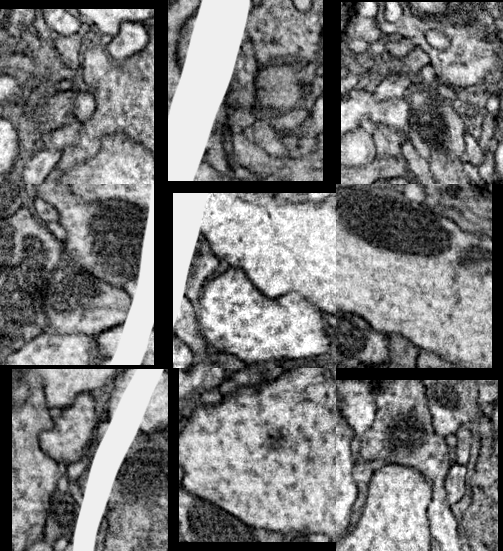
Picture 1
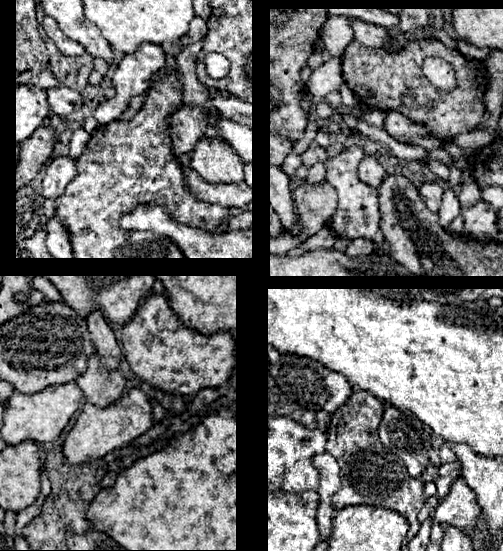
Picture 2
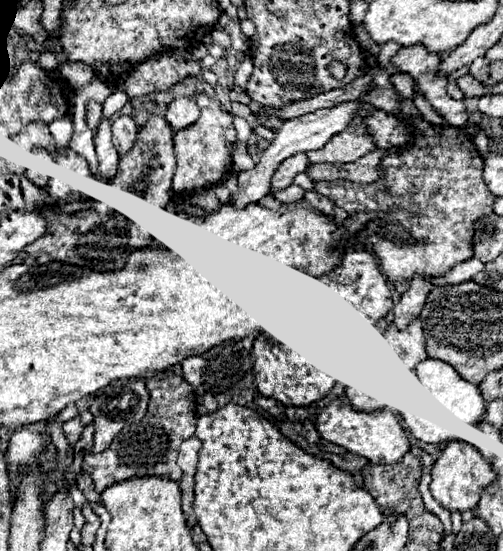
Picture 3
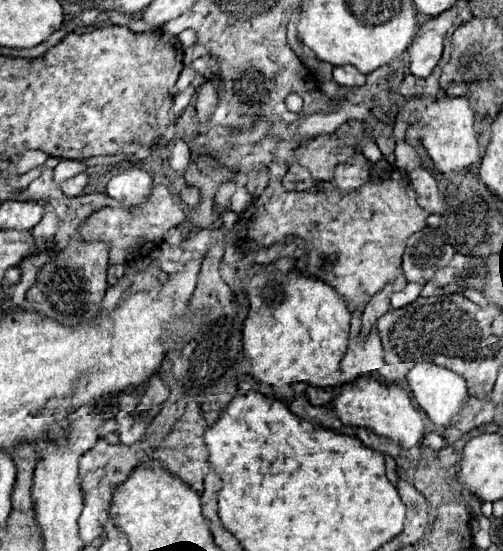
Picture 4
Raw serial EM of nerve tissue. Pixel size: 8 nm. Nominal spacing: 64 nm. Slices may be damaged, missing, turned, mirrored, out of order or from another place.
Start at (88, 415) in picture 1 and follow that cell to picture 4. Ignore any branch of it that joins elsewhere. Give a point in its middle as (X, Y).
(492, 467)

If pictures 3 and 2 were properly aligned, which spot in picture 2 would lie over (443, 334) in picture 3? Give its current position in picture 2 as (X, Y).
(65, 356)

